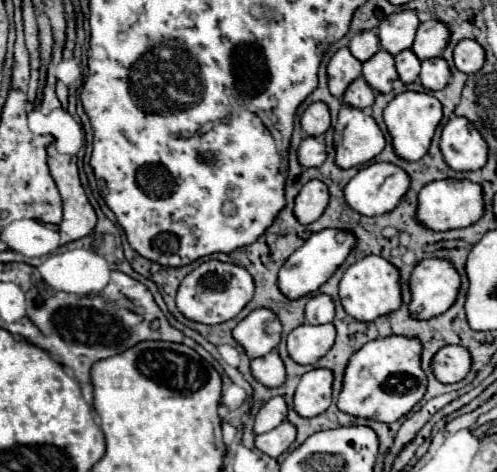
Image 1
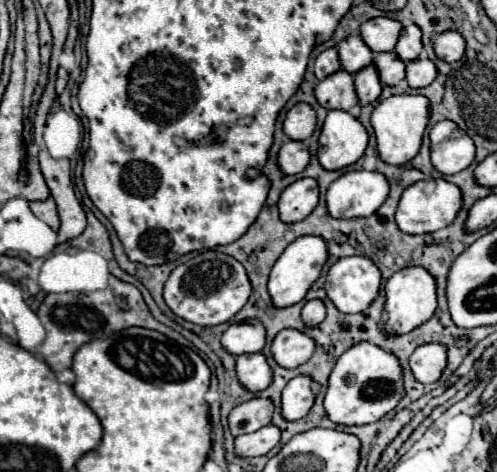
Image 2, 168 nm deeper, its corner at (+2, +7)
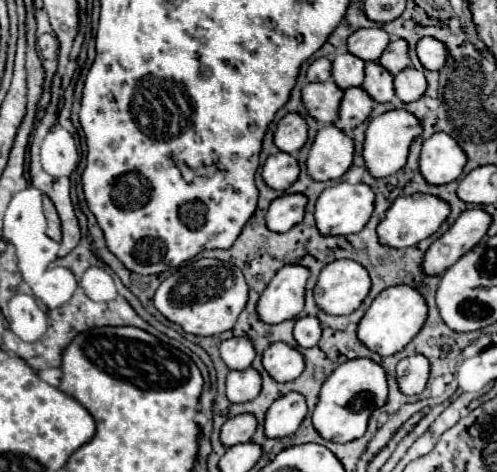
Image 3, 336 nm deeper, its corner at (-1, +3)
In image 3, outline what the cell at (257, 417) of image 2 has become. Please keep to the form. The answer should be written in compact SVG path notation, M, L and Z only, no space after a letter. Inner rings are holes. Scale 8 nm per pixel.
M243 413L243 415L235 415L231 419L225 421L225 425L221 427L221 443L225 447L233 447L237 443L245 443L251 441L253 433L257 431L257 419L251 413Z

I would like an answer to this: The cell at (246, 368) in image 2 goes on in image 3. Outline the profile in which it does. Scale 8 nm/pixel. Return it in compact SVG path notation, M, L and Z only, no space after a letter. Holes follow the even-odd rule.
M253 367L243 371L231 371L227 377L227 399L231 403L245 403L259 395L261 391L261 373Z

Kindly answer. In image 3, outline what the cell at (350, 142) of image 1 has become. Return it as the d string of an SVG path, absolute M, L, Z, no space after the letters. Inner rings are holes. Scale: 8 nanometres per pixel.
M329 125L319 129L311 145L307 171L315 181L339 179L353 165L353 157L355 141L337 125Z

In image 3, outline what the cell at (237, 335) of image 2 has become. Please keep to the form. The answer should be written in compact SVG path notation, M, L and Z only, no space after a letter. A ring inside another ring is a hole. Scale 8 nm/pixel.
M231 337L221 343L221 357L229 369L247 369L255 359L255 345L249 337Z

